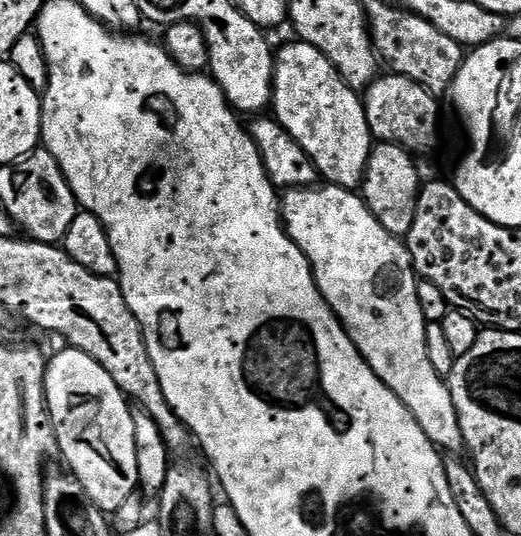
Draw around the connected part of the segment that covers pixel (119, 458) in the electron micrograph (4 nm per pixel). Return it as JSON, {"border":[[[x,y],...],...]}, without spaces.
{"border":[[[63,347],[63,350],[47,362],[45,377],[47,414],[51,416],[51,426],[55,428],[55,444],[58,452],[63,452],[67,460],[66,468],[74,473],[76,479],[85,487],[89,499],[102,513],[108,515],[117,511],[125,499],[136,496],[139,489],[137,479],[137,447],[133,444],[133,415],[128,398],[113,383],[113,375],[97,363],[85,351]]]}

